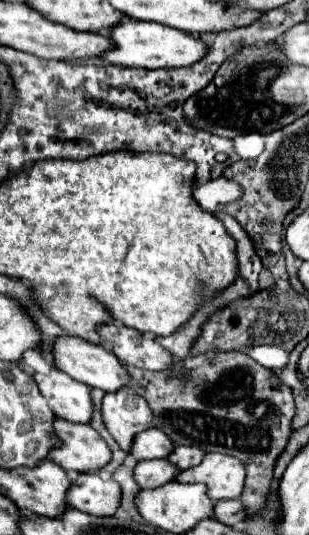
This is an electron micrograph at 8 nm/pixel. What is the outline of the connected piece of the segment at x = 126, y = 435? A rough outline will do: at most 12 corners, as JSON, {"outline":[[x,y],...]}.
{"outline":[[131,388],[105,394],[107,430],[125,454],[153,426],[149,404]]}

